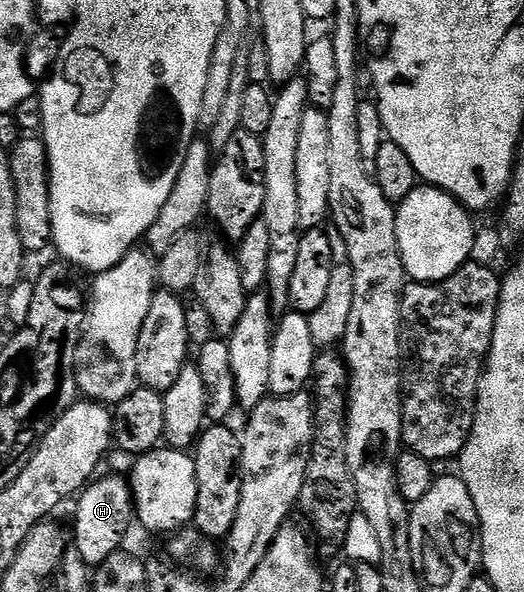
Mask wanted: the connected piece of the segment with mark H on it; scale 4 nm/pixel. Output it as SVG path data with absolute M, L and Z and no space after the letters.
M125 476L122 477L102 477L91 480L90 484L77 494L76 502L78 506L74 509L74 533L72 529L72 548L80 555L80 559L87 567L97 567L108 559L108 555L119 552L126 541L126 532L130 529L130 524L136 521L133 491L130 482Z

